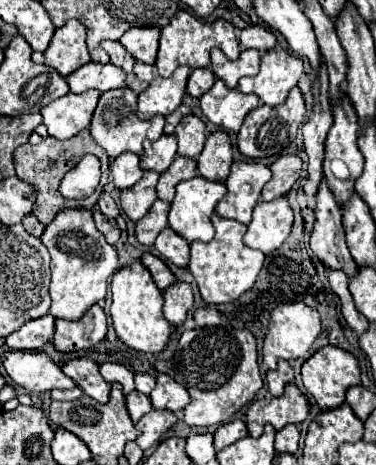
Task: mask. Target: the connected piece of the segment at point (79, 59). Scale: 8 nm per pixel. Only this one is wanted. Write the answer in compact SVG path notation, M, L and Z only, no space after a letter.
M70 20L56 28L50 46L44 52L34 52L32 60L36 64L46 64L56 68L62 76L78 70L90 62L86 48L86 28L78 20Z

